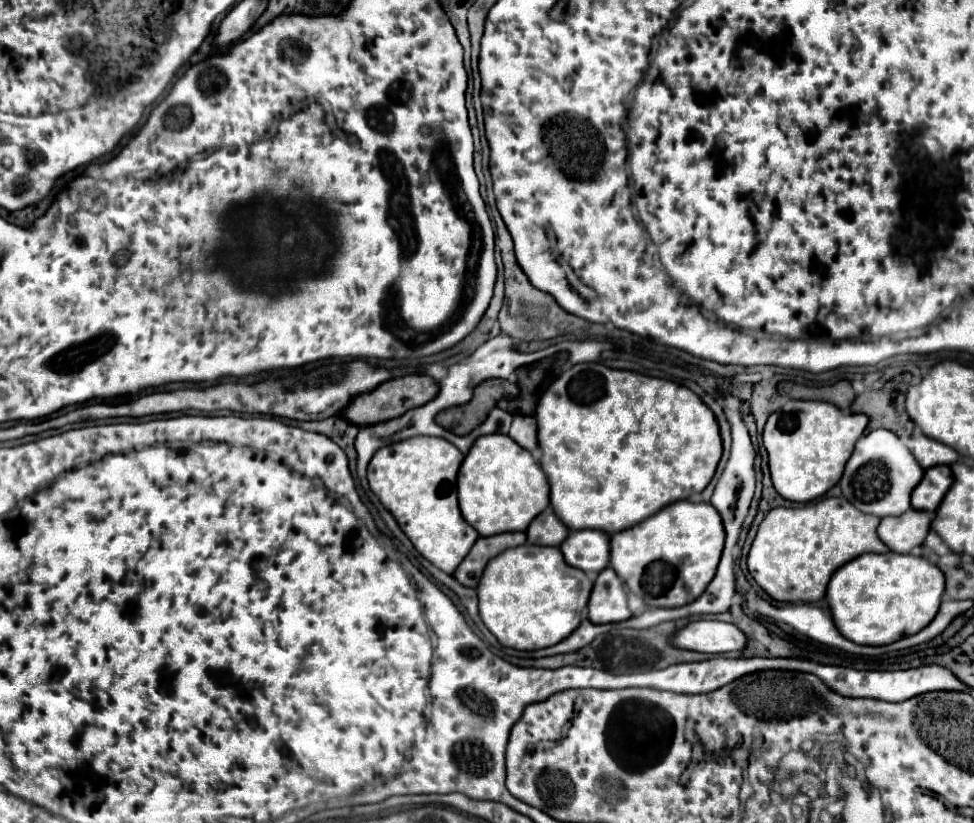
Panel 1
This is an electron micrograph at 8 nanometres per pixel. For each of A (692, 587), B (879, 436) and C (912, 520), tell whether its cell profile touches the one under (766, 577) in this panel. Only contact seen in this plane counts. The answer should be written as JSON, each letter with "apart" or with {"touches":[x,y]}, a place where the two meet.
{"A":"apart","B":{"touches":[857,508]},"C":{"touches":[879,537]}}

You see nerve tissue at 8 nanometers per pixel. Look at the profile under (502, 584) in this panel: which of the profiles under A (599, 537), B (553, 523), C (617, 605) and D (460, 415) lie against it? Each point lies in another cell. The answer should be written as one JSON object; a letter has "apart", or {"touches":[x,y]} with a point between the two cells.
{"A":{"touches":[568,562]},"B":{"touches":[541,545]},"C":{"touches":[588,598]},"D":"apart"}

